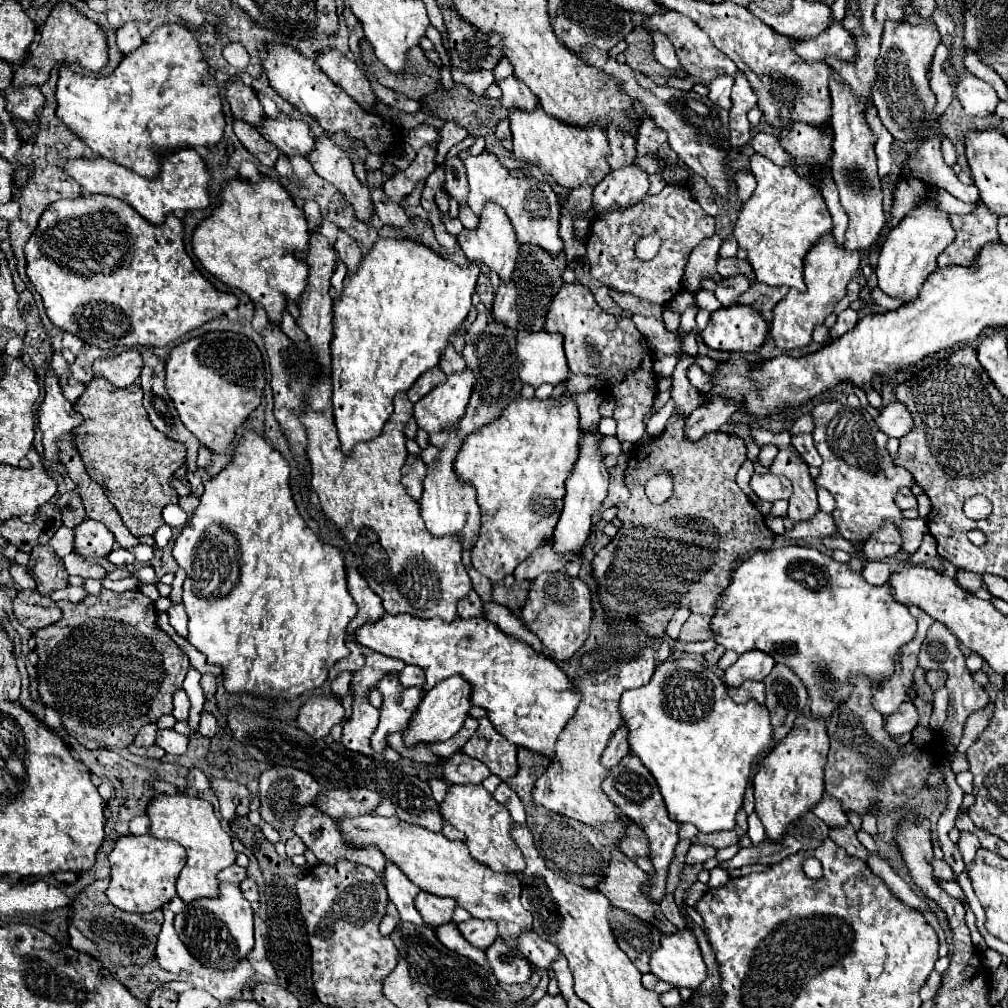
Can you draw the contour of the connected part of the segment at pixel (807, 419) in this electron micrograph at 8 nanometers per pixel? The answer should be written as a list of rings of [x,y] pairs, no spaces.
[[[806,413],[794,421],[790,433],[812,433],[812,429],[814,429],[814,421],[812,421],[810,413]]]

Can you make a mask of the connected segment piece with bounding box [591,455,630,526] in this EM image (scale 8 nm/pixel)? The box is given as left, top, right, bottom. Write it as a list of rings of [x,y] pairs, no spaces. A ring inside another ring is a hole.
[[[620,455],[620,459],[618,459],[618,467],[610,471],[610,489],[608,489],[608,497],[604,499],[602,507],[592,515],[592,526],[596,525],[596,523],[600,521],[600,515],[598,515],[598,513],[602,513],[607,510],[608,507],[612,507],[612,505],[616,505],[616,503],[620,503],[620,501],[626,501],[626,499],[628,499],[628,495],[630,495],[630,493],[628,493],[628,489],[626,489],[626,485],[624,485],[626,459],[628,459],[628,455]]]

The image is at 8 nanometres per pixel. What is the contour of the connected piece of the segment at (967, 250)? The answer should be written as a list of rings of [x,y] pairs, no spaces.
[[[978,203],[972,215],[952,215],[952,227],[956,231],[956,241],[940,257],[940,267],[946,265],[968,265],[976,259],[980,247],[988,241],[998,241],[996,231],[998,215],[990,213],[988,207]]]

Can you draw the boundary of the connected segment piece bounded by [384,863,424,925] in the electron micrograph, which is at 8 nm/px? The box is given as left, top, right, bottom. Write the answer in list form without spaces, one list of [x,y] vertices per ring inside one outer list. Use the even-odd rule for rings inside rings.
[[[388,863],[384,871],[384,885],[390,901],[400,913],[400,919],[410,921],[414,925],[424,925],[424,919],[414,907],[414,897],[420,893],[420,887],[416,887],[394,863]]]

